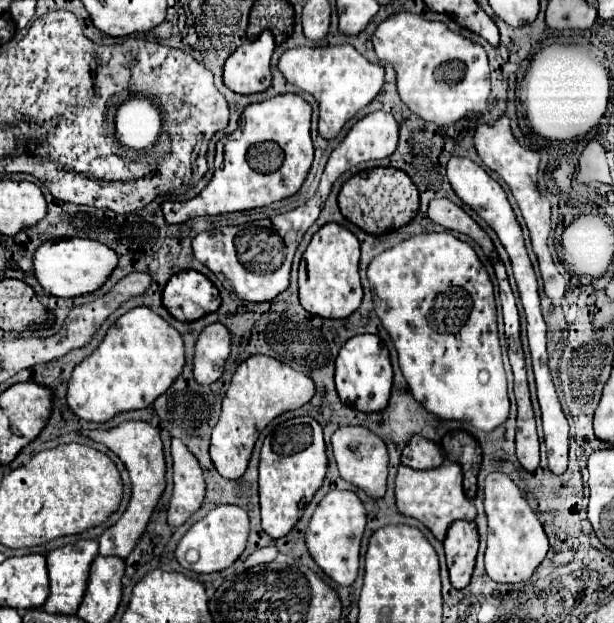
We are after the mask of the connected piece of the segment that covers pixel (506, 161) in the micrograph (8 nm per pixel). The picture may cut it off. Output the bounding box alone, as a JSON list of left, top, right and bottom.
[473,115,567,305]

